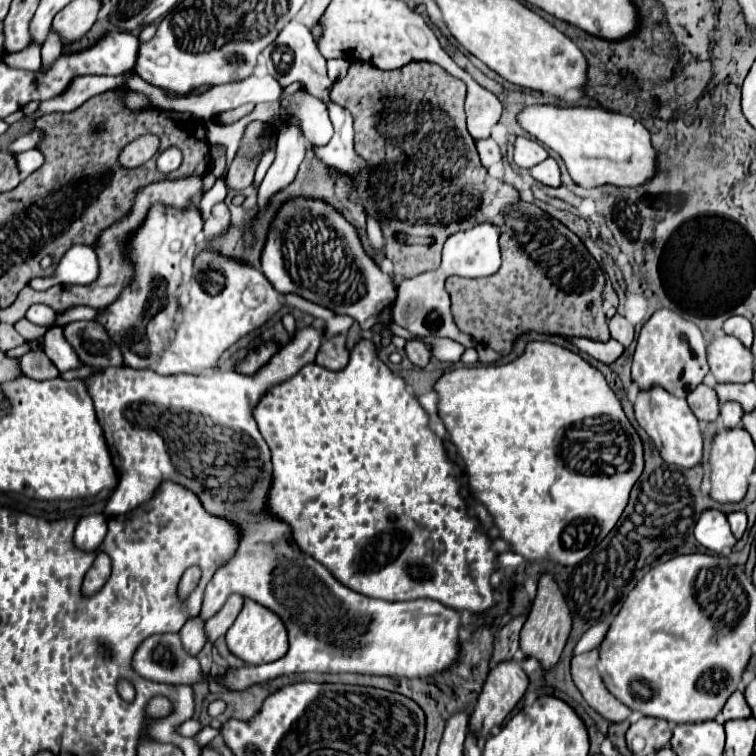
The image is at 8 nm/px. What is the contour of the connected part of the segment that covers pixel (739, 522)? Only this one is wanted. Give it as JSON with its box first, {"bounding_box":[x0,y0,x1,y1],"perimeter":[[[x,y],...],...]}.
{"bounding_box":[728,512,746,540],"perimeter":[[[730,512],[728,514],[728,522],[730,522],[734,538],[740,540],[742,534],[744,534],[744,530],[746,530],[746,514],[744,512]]]}

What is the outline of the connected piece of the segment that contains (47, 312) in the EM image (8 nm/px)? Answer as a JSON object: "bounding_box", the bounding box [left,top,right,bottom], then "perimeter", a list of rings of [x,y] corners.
{"bounding_box":[26,304,54,326],"perimeter":[[[36,304],[36,306],[30,306],[30,308],[28,308],[26,318],[28,318],[32,324],[44,324],[44,326],[50,326],[50,324],[54,324],[54,310],[48,308],[48,306]]]}

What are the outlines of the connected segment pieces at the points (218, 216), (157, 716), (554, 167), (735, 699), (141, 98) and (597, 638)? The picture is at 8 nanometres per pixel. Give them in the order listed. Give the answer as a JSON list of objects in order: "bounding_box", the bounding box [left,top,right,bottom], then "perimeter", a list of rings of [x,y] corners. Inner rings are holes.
[{"bounding_box":[204,202,230,242],"perimeter":[[[224,202],[214,204],[210,218],[204,222],[204,234],[208,242],[214,242],[218,236],[222,236],[226,232],[226,228],[230,226],[230,212],[228,206]]]},{"bounding_box":[146,696,174,720],"perimeter":[[[154,696],[146,706],[146,718],[148,720],[162,720],[174,712],[172,702],[166,696]]]},{"bounding_box":[530,158,562,188],"perimeter":[[[554,158],[544,160],[542,164],[534,166],[530,172],[532,172],[532,176],[534,176],[540,184],[544,184],[544,186],[558,188],[558,186],[562,184],[562,182],[560,182],[560,168],[558,168],[558,164],[556,164]]]},{"bounding_box":[722,690,752,720],"perimeter":[[[736,690],[736,692],[728,698],[728,702],[726,702],[726,706],[724,706],[724,710],[722,710],[722,718],[724,718],[724,720],[736,720],[736,718],[748,718],[748,716],[752,716],[750,706],[746,704],[744,694],[742,694],[740,690]]]},{"bounding_box":[124,92,150,110],"perimeter":[[[128,92],[124,98],[126,98],[126,104],[132,106],[132,110],[138,110],[138,106],[150,106],[148,98],[140,92]]]},{"bounding_box":[574,624,608,654],"perimeter":[[[596,624],[592,626],[588,632],[582,634],[582,638],[578,640],[576,648],[574,648],[574,654],[582,654],[582,652],[588,652],[588,650],[594,650],[600,646],[600,642],[604,640],[608,632],[608,624]]]}]

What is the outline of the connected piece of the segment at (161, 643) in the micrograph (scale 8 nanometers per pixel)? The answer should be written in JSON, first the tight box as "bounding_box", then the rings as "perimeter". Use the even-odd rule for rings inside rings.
{"bounding_box":[132,634,210,684],"perimeter":[[[154,634],[154,636],[146,638],[138,646],[134,660],[132,660],[132,666],[142,678],[148,678],[154,682],[170,682],[170,684],[198,684],[204,680],[210,682],[210,674],[204,674],[198,664],[198,658],[188,654],[182,648],[178,634]]]}

